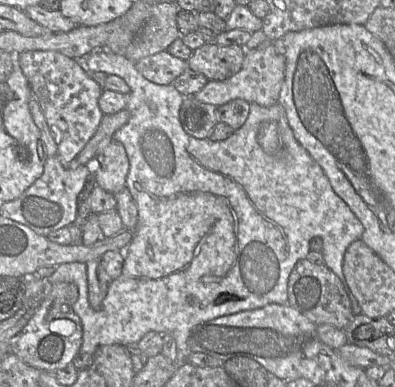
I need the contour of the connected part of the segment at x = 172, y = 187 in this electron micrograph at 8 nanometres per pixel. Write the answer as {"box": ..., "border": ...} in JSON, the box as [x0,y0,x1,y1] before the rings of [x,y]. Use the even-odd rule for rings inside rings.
{"box":[21,49,364,369],"border":[[[107,49],[93,51],[88,57],[90,70],[117,75],[130,87],[126,106],[129,120],[113,136],[124,146],[129,159],[126,187],[138,209],[137,227],[126,248],[121,275],[110,282],[99,310],[93,309],[89,303],[85,263],[61,264],[48,279],[35,278],[33,274],[21,278],[25,284],[25,299],[38,297],[48,282],[76,285],[78,298],[72,309],[81,321],[81,353],[94,356],[102,345],[135,345],[150,331],[171,333],[177,344],[175,361],[178,369],[188,362],[191,354],[188,339],[200,323],[268,304],[288,305],[290,273],[299,260],[307,258],[313,237],[322,238],[325,265],[345,288],[344,255],[351,243],[362,239],[364,227],[334,192],[320,165],[296,140],[285,109],[279,102],[268,107],[250,103],[246,122],[226,140],[197,139],[184,131],[179,120],[182,94],[172,84],[159,85],[149,81],[138,71],[135,63]],[[263,122],[277,124],[283,149],[275,156],[266,154],[257,142],[258,130]]]}

